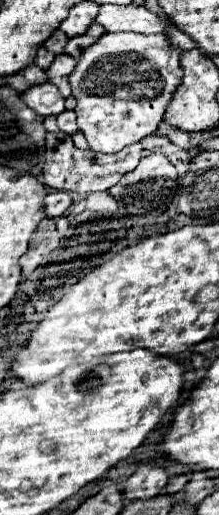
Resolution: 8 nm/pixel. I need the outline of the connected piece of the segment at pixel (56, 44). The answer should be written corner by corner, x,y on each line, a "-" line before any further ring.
55,29
53,33
51,33
51,37
43,43
45,45
45,49
47,51
51,51
51,53
63,53
63,47
65,47
65,43
67,43
67,35
63,33
63,31
59,31
59,29

